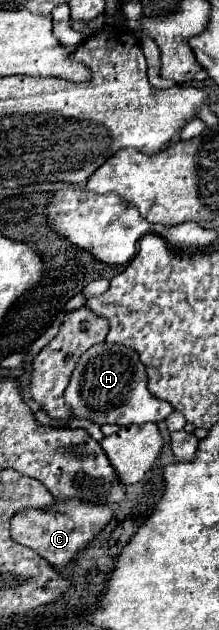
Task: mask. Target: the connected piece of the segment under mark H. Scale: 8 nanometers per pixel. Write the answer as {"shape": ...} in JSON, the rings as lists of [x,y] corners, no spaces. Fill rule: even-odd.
{"shape":[[[100,342],[92,350],[84,352],[72,372],[70,384],[64,392],[64,402],[74,412],[74,418],[90,420],[98,426],[102,424],[146,424],[166,420],[174,408],[164,400],[158,400],[148,390],[146,366],[140,362],[138,352],[122,344]],[[96,350],[96,352],[94,352]]]}

